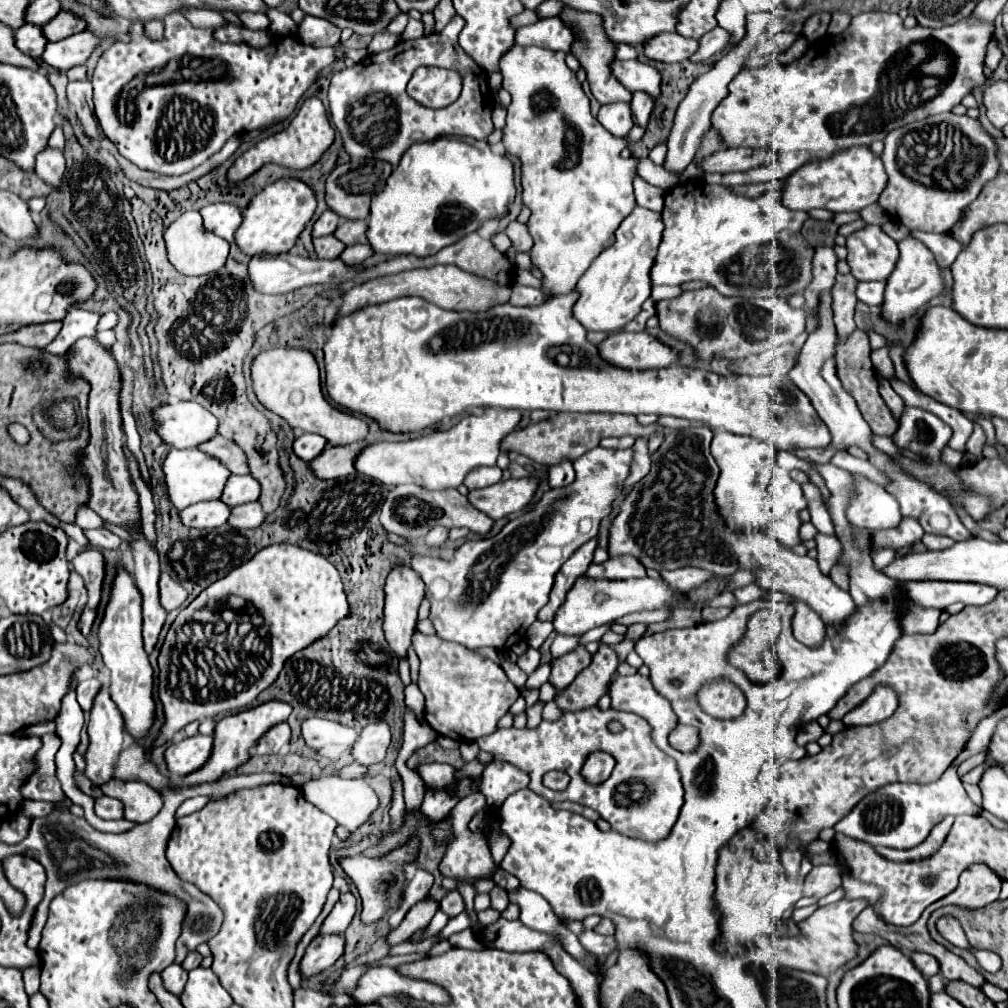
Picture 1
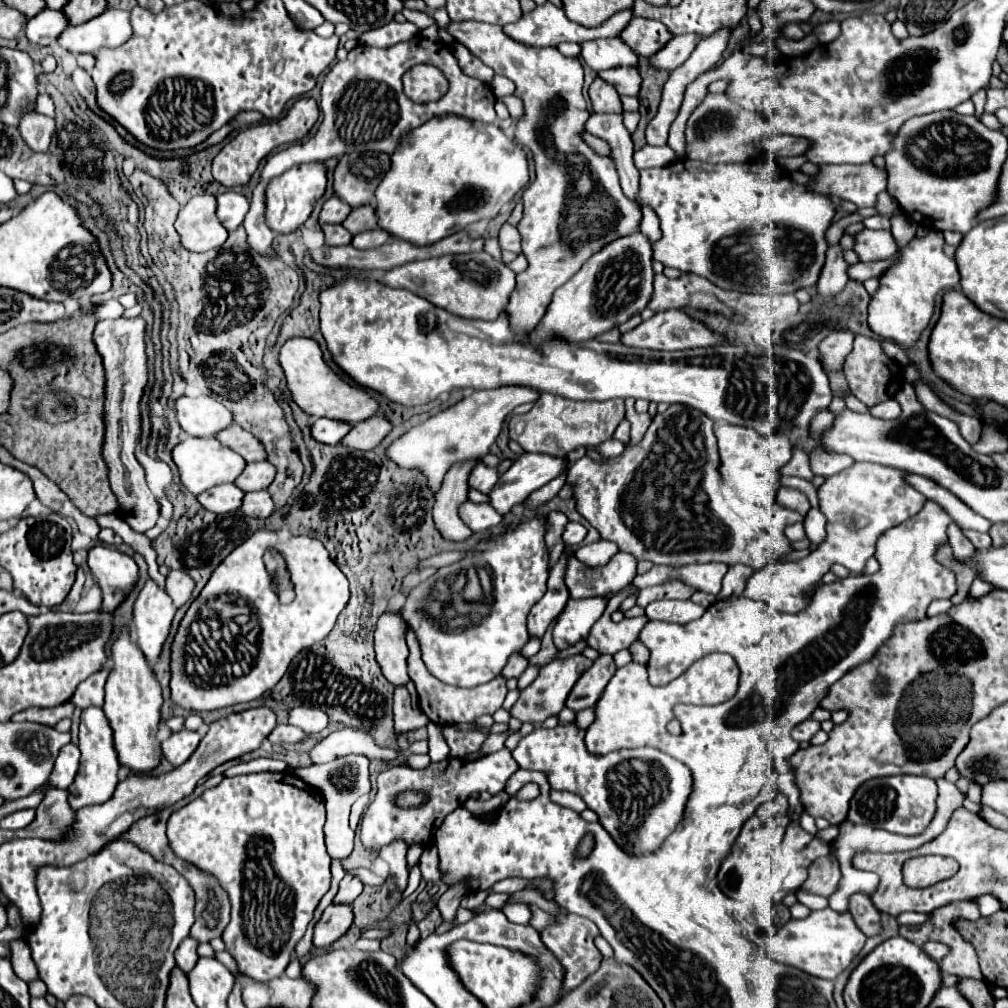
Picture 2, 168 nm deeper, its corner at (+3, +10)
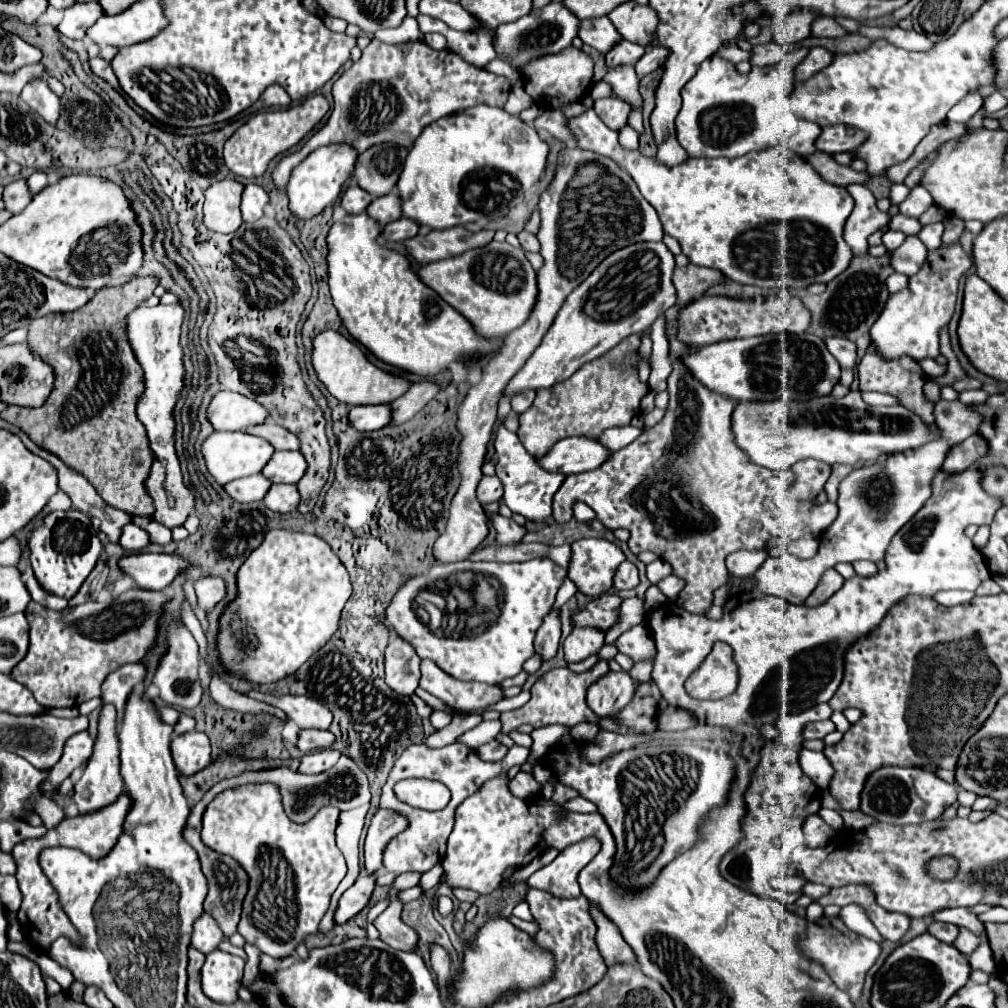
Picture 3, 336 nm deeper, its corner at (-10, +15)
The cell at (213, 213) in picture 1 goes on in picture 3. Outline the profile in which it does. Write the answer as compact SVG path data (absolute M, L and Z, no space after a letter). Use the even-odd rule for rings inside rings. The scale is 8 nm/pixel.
M248 183L244 193L242 193L242 217L246 223L258 221L264 215L264 207L268 203L268 193L256 185L256 183Z

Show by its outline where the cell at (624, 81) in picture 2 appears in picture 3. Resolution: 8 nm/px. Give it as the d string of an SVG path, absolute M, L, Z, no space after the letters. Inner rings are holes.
M620 39L608 53L606 53L606 65L608 67L616 67L616 65L632 65L634 61L638 61L638 57L642 57L646 49L642 45L636 45L632 41Z

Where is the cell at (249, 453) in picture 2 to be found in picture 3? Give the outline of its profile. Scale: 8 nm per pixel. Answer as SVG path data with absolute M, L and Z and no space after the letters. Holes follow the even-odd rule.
M266 421L262 425L254 425L254 427L248 429L248 433L254 433L258 437L264 437L278 451L282 451L282 449L300 449L300 439L294 433L290 433L288 429L272 423L272 421Z

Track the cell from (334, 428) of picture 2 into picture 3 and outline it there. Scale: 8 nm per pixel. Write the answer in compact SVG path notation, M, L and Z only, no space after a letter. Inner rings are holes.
M388 403L384 405L358 405L350 407L350 423L362 431L376 431L392 421L392 409Z

